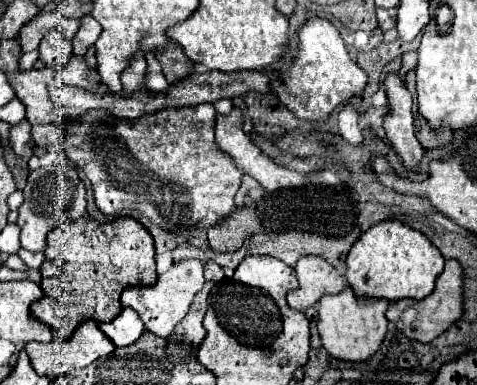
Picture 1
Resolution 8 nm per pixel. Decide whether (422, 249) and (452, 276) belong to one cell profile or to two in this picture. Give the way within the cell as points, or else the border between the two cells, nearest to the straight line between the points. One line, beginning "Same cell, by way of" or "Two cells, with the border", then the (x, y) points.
Two cells, with the border (390, 303), (405, 298), (424, 300), (435, 289), (435, 282), (444, 270), (446, 259)

